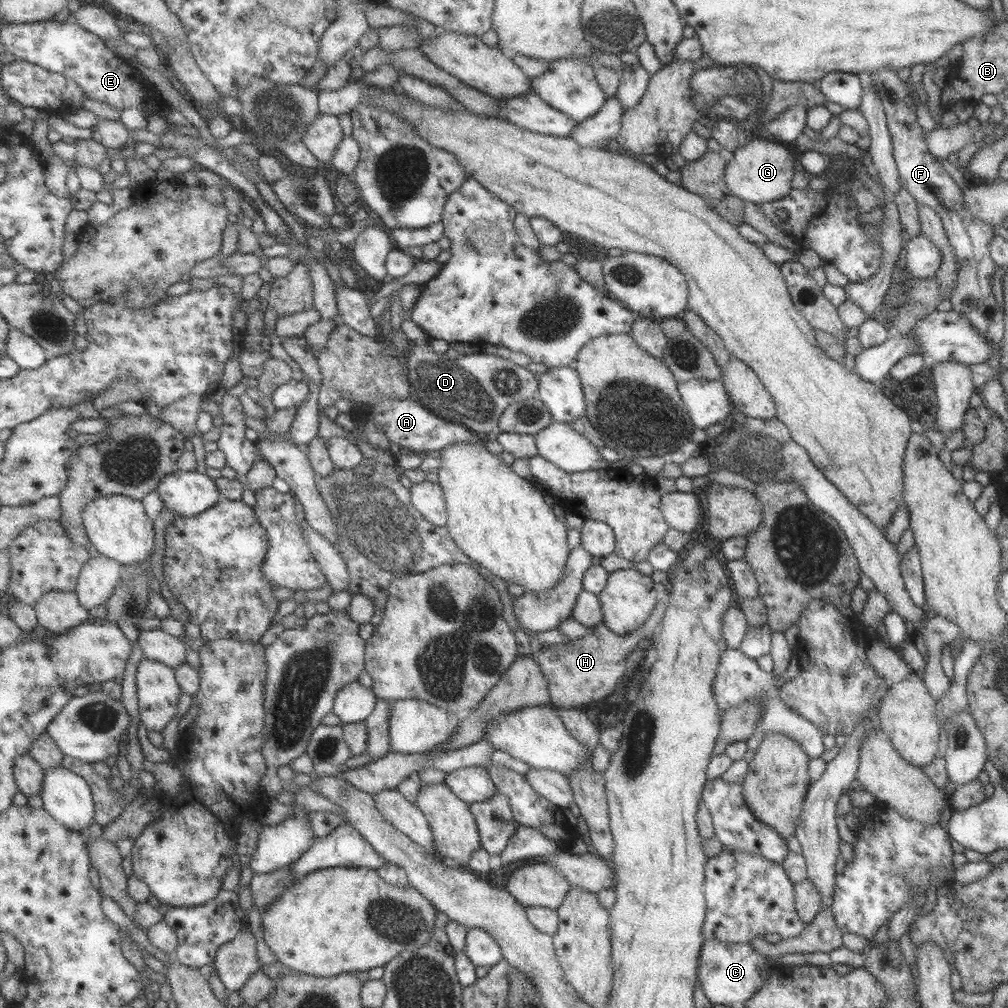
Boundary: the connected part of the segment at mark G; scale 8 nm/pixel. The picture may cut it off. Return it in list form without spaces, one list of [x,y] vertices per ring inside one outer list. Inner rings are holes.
[[[751,138],[745,146],[736,148],[726,161],[724,184],[730,194],[741,200],[761,204],[779,200],[791,189],[795,158],[783,143]]]

